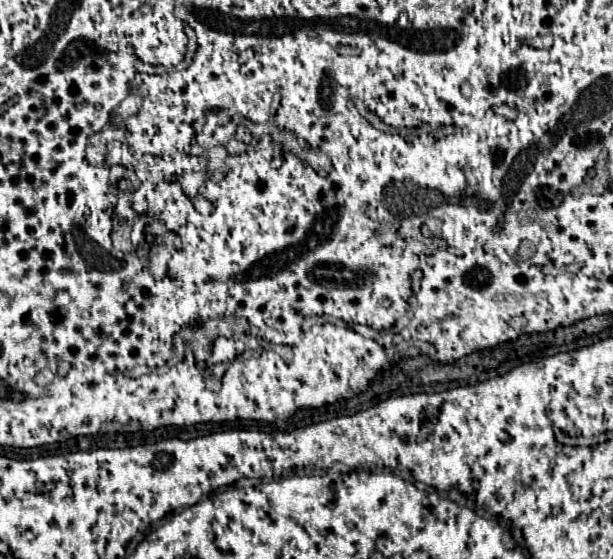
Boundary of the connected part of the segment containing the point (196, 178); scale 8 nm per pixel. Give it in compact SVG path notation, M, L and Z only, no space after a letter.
M188 172L183 173L182 175L175 175L172 177L172 180L174 182L178 182L181 185L184 193L192 200L201 198L205 199L200 197L200 194L198 193L200 185L204 182L204 179L201 179L200 177L200 172Z

